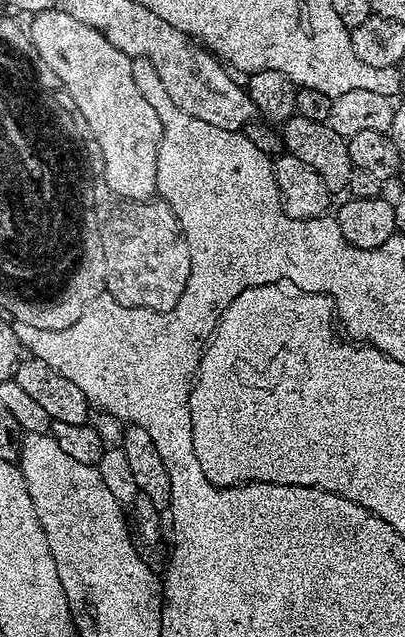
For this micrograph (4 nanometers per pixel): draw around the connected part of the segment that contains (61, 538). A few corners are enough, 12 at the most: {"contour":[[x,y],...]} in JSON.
{"contour":[[48,432],[17,462],[53,559],[131,559],[98,466]]}

